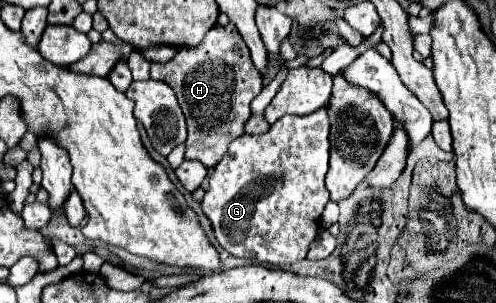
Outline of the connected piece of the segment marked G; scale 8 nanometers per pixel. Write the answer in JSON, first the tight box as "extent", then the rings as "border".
{"extent":[201,107,329,267],"border":[[[321,107],[315,113],[309,113],[309,115],[303,115],[303,117],[285,115],[275,125],[271,125],[271,129],[263,135],[241,135],[241,137],[237,137],[229,145],[229,151],[225,153],[223,161],[213,169],[213,173],[209,177],[209,189],[205,191],[205,197],[201,201],[203,213],[213,225],[217,243],[235,257],[247,257],[247,259],[253,259],[253,261],[259,261],[259,263],[271,263],[271,265],[279,265],[279,267],[305,259],[305,255],[309,251],[309,245],[317,237],[321,213],[323,213],[323,209],[329,201],[329,195],[327,195],[327,189],[325,189],[325,173],[327,173],[327,167],[329,167],[327,163],[329,163],[329,115],[327,115],[327,107]]]}

